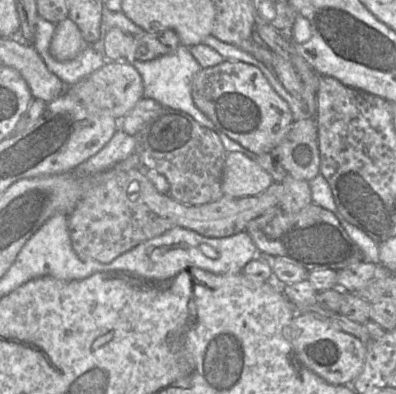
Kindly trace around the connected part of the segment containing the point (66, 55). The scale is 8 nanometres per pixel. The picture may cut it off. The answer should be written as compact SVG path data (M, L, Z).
M68 17L56 24L49 52L55 60L66 62L76 58L86 45L81 31Z

